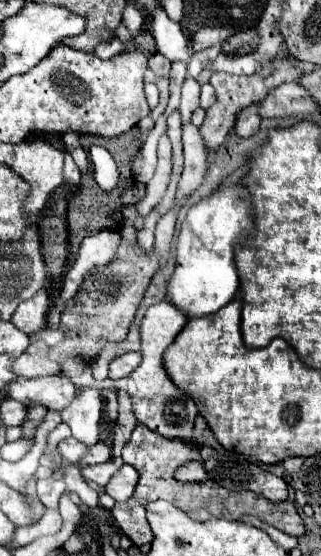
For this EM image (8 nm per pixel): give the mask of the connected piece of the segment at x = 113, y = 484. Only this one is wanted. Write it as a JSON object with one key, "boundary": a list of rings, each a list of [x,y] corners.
{"boundary":[[[123,464],[123,468],[109,480],[105,490],[107,490],[107,494],[113,500],[125,502],[125,500],[129,500],[133,496],[135,486],[137,486],[137,472],[135,472],[135,468],[129,466],[129,464]]]}

